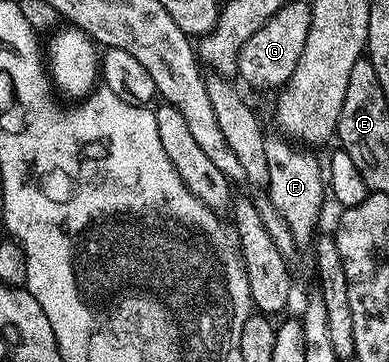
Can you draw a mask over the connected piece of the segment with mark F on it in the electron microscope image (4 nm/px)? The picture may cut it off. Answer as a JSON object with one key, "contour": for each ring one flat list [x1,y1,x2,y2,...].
{"contour":[[268,138,265,145,269,163,269,183,265,194,271,198,270,210,276,211,281,221,289,225,289,233,296,248,310,248,317,238,319,218,323,215,323,171,318,161,307,152,310,150,300,149,284,138,278,138]]}

